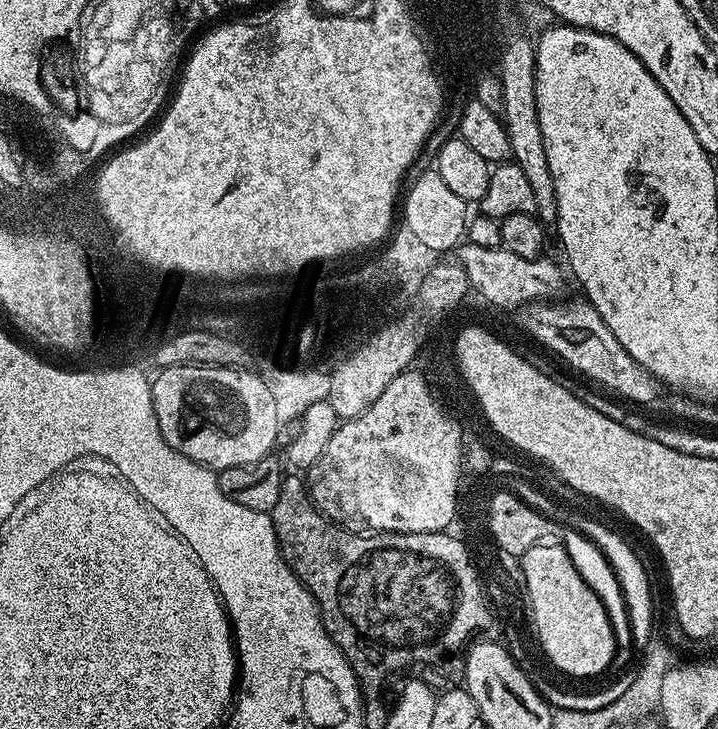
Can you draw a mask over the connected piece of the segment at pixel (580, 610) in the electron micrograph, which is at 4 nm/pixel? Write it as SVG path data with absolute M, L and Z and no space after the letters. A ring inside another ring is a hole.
M545 542L536 544L530 547L530 550L526 550L524 556L519 557L518 560L518 572L522 577L522 584L524 580L524 592L528 595L528 608L532 611L532 628L536 631L536 640L540 643L542 651L548 655L548 660L557 668L560 672L565 672L568 676L596 676L599 672L608 672L612 655L616 652L616 635L612 633L612 623L608 617L608 612L602 606L602 602L598 598L598 594L594 594L594 590L590 585L582 578L582 574L578 574L578 570L574 566L574 562L570 558L570 554L564 548L563 543L560 542Z

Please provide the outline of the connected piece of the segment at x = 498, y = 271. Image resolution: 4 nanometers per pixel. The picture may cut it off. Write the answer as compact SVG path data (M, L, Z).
M464 242L459 245L458 263L466 270L466 278L473 289L480 291L480 296L496 308L516 308L533 302L548 302L564 288L564 276L552 260L537 258L527 260L510 254L503 246L491 248L476 246Z

